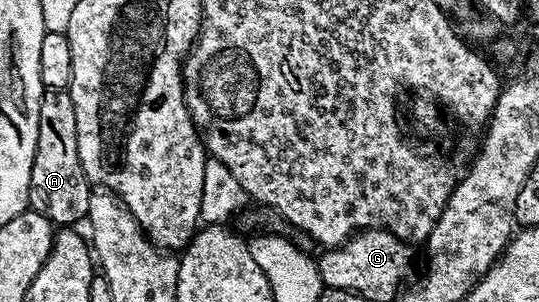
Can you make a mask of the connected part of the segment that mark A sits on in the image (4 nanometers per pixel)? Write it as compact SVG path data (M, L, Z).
M43 89L40 100L40 124L36 136L36 156L32 160L32 180L30 181L29 209L40 212L58 228L70 228L87 217L90 212L90 196L92 183L86 179L84 168L80 164L78 151L78 137L76 136L76 108L72 104L69 89L48 90Z

